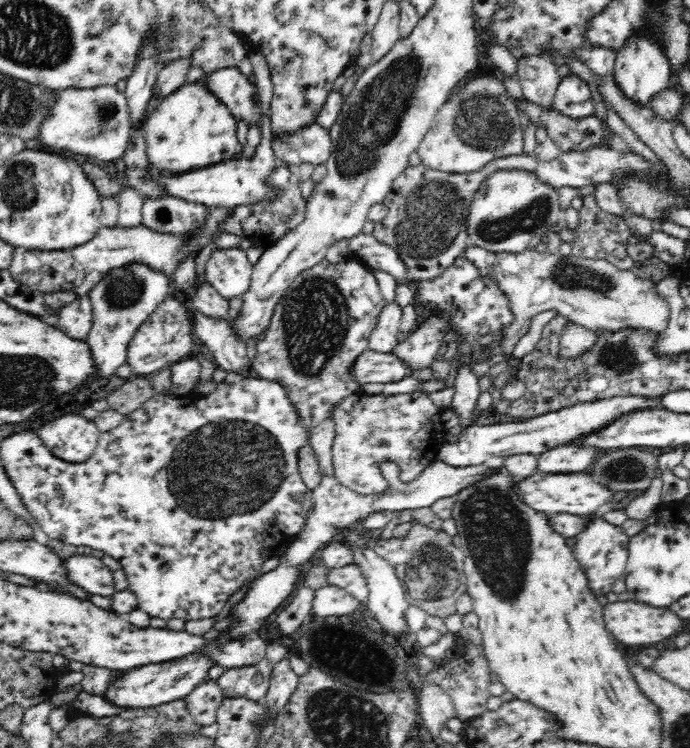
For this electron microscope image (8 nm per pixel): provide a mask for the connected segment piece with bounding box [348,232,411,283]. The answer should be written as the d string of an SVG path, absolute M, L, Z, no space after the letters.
M360 233L348 239L349 257L356 255L364 264L373 269L384 270L394 276L397 282L408 283L411 275L398 251L376 239L373 234Z

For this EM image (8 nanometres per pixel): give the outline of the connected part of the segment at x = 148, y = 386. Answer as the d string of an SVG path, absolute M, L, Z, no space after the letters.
M139 377L123 383L107 396L107 402L114 411L128 415L135 412L149 398L155 395L150 377Z

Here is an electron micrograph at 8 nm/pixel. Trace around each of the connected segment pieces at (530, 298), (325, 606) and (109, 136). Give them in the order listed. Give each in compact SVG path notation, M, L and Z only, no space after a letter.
M535 249L517 253L497 252L490 273L499 290L509 300L509 309L513 312L512 322L507 326L501 344L502 352L510 356L516 343L528 332L534 316L546 310L556 310L558 315L592 331L642 328L663 334L667 327L669 306L659 297L656 284L650 279L637 277L631 271L620 270L604 259L582 258L574 254L563 256Z
M326 585L315 590L312 610L314 616L344 616L358 608L361 601L356 600L349 592L337 586Z
M100 86L58 90L53 91L52 95L54 95L54 104L48 108L48 114L42 120L40 132L36 136L38 140L59 152L92 156L92 158L96 158L96 162L116 160L116 158L124 156L132 133L132 121L130 121L125 92L118 91L116 86Z

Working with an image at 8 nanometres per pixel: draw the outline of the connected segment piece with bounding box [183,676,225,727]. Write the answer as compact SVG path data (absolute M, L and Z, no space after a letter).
M204 679L194 691L183 699L194 722L200 726L210 726L217 720L217 710L225 700L217 681Z

